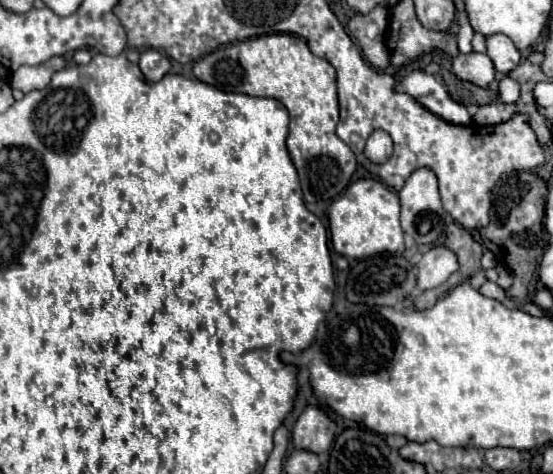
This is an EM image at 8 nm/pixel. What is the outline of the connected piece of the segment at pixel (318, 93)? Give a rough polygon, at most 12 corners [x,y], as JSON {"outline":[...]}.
{"outline":[[303,37],[219,47],[193,75],[281,101],[305,201],[355,173],[335,69]]}

